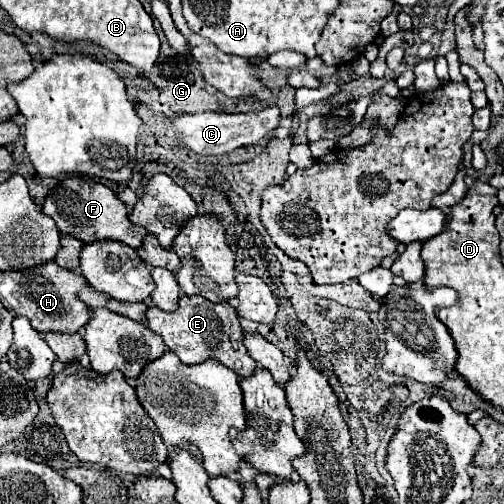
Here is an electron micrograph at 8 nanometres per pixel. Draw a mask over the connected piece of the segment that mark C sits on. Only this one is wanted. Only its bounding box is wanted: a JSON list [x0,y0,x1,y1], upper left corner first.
[171,105,281,155]

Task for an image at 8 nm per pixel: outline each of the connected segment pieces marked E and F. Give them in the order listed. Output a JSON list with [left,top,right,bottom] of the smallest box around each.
[[147,295,255,377],[41,177,147,249]]

